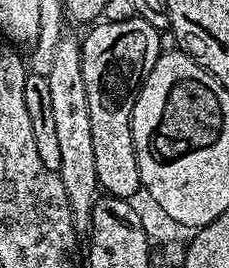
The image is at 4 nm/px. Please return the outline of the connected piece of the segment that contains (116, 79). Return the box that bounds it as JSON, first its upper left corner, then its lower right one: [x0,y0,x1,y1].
[80,18,161,198]

